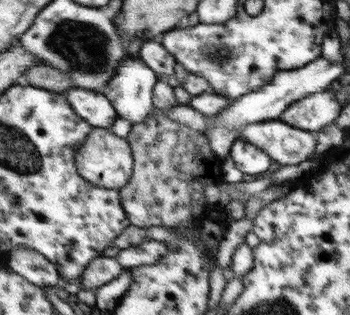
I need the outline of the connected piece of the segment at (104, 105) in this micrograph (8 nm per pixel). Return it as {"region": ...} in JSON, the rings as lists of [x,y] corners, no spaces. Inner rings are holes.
{"region":[[[73,87],[65,92],[76,112],[93,128],[108,129],[118,117],[104,93],[96,90]]]}

